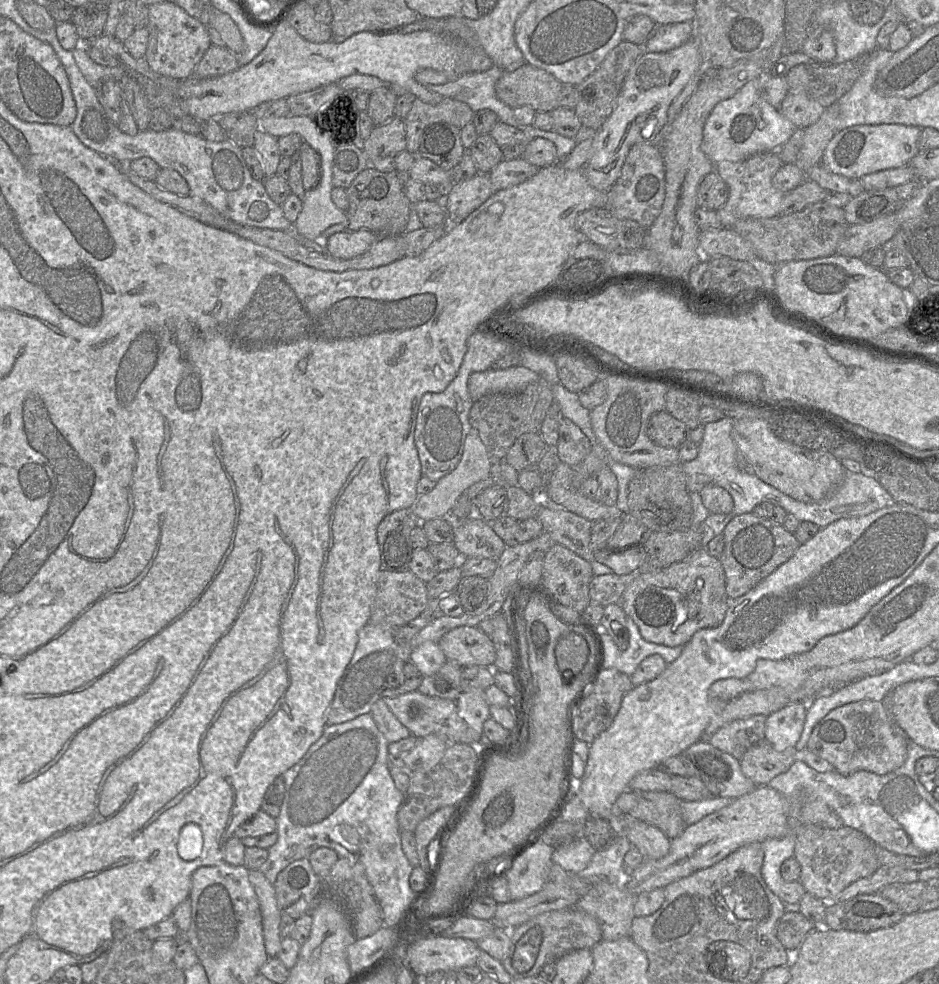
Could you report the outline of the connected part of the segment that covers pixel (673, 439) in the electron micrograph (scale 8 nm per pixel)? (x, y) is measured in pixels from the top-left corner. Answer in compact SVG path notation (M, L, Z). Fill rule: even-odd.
M666 410L650 416L646 433L653 443L665 448L679 448L687 439L690 429Z

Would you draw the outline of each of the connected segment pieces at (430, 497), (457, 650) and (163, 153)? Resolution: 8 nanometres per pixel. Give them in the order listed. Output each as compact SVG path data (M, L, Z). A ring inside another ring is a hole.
M471 429L464 443L463 455L456 468L436 482L431 492L418 496L413 511L420 523L436 518L448 518L457 498L471 485L490 477L489 453L477 430Z
M460 626L443 635L438 641L447 660L456 662L462 668L467 666L492 667L496 653L491 637L481 632L476 626Z
M23 25L23 31L48 43L55 51L67 74L75 101L77 114L71 128L79 140L88 148L119 164L149 157L160 168L177 171L188 183L190 196L198 197L223 216L232 221L256 228L289 231L293 223L283 215L281 205L267 194L261 180L252 177L242 155L242 148L229 139L209 141L201 135L192 135L171 127L165 131L146 129L136 135L122 132L106 115L94 86L88 83L78 68L72 51L65 50L56 37L41 33L38 29Z

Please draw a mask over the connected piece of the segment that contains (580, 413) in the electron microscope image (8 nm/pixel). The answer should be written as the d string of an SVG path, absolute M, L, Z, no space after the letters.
M561 383L552 385L551 390L554 401L560 406L563 417L576 424L588 437L591 445L595 445L597 439L590 421L590 411L581 405L578 394L570 392Z

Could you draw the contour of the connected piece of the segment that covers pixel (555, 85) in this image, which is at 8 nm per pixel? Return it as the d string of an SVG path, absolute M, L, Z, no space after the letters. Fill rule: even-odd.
M530 64L515 71L502 70L496 82L497 97L511 108L528 106L536 112L551 112L559 107L563 84L553 75Z

